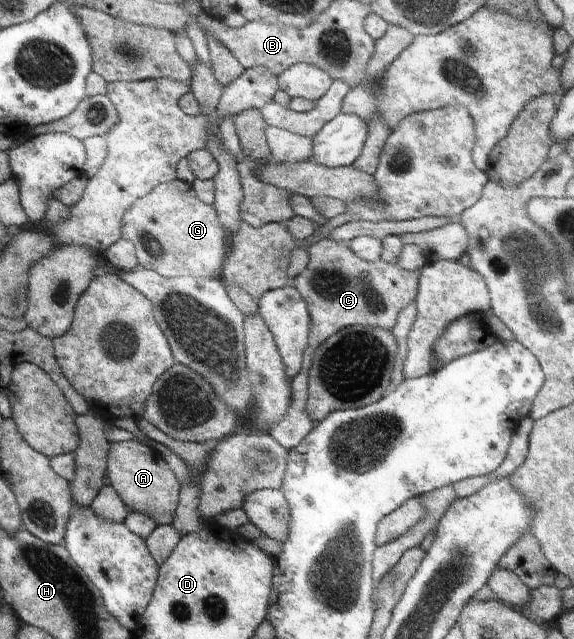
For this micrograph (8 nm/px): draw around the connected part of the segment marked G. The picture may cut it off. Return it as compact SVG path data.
M173 180L155 186L143 198L137 198L129 210L125 210L121 218L121 239L133 244L136 251L138 265L157 272L164 278L172 277L200 277L221 279L222 267L227 252L225 232L221 229L219 214L213 205L208 206L199 200L192 184Z

